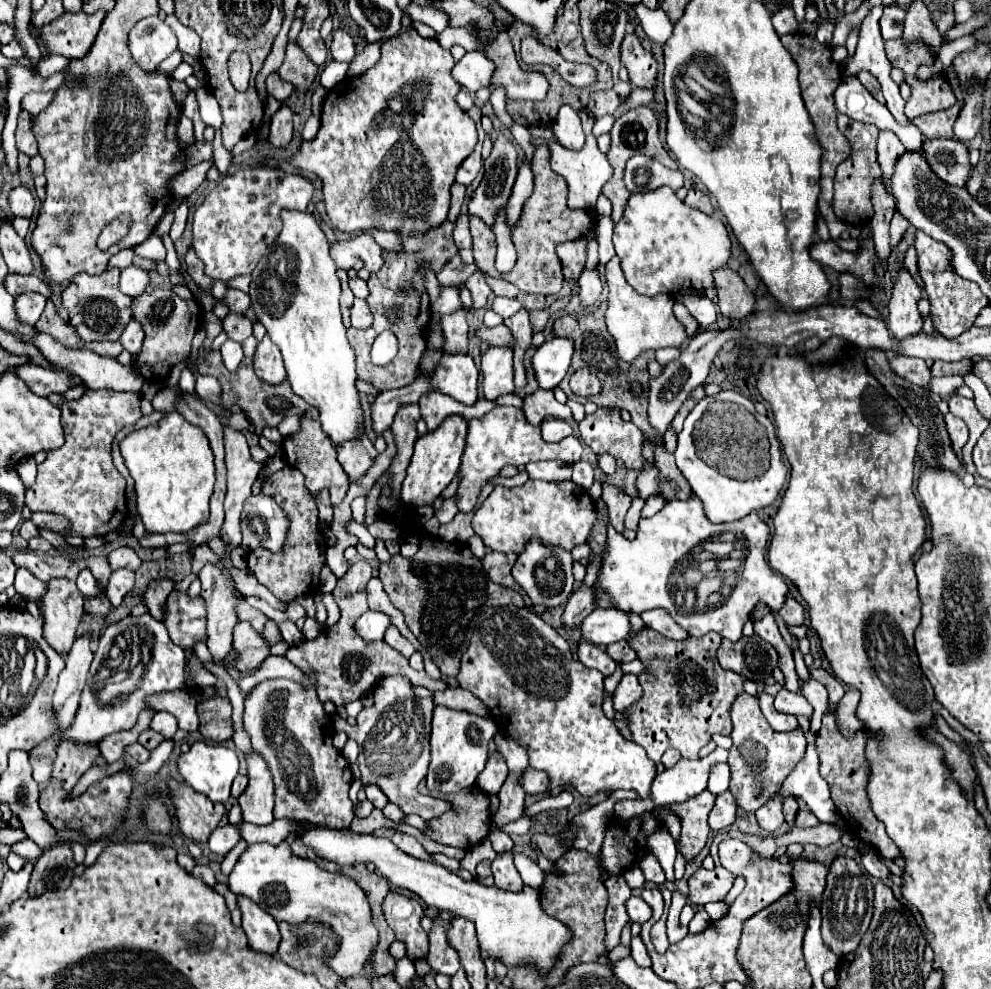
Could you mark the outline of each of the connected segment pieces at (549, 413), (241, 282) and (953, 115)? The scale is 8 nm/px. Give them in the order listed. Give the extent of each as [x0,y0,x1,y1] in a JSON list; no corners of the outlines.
[[524,390,572,426],[226,275,251,293],[912,102,960,140]]

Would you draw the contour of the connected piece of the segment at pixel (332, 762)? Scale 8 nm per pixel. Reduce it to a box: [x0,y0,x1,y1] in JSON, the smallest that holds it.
[244,674,354,828]

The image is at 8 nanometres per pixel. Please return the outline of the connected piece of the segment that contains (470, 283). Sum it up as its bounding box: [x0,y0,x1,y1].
[466,270,490,310]

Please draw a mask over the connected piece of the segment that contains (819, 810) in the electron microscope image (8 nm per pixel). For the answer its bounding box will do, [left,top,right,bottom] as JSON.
[780,746,838,825]

